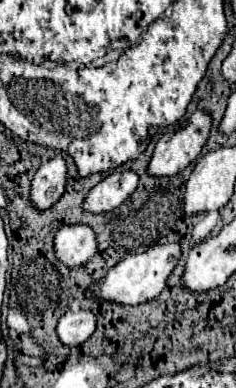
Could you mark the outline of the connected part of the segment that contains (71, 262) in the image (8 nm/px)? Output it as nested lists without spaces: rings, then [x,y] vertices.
[[[64,225],[54,235],[54,255],[70,269],[82,267],[94,253],[96,237],[88,225]]]

